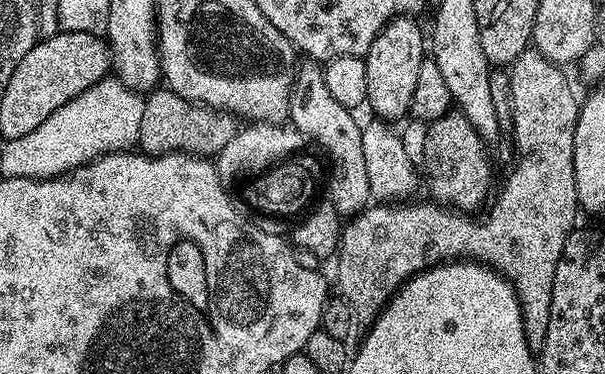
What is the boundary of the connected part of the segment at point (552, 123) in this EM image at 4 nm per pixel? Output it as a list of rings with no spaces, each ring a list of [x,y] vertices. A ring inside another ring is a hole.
[[[527,50],[517,56],[514,63],[509,65],[508,71],[512,86],[512,143],[518,157],[515,158],[514,169],[507,174],[498,197],[496,192],[485,211],[475,216],[451,214],[434,202],[374,202],[363,208],[343,227],[342,240],[336,253],[338,288],[342,291],[339,293],[341,299],[352,302],[355,313],[381,312],[394,297],[394,293],[425,268],[433,268],[435,264],[443,262],[469,260],[501,272],[503,278],[513,286],[520,302],[528,346],[531,352],[541,353],[544,338],[548,338],[548,318],[552,310],[552,282],[556,278],[556,266],[560,262],[560,254],[564,250],[568,234],[576,227],[574,219],[580,216],[574,174],[574,135],[580,100],[579,97],[574,97],[574,92],[562,73],[565,71],[536,50]]]

